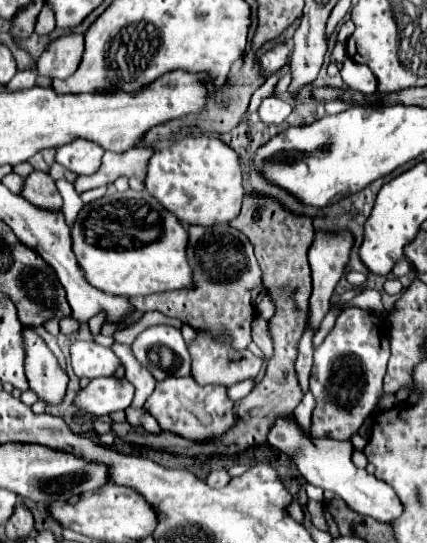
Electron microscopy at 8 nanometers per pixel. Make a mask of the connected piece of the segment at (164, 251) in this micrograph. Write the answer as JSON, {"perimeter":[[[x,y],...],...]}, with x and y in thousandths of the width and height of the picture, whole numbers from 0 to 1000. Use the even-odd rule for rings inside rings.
{"perimeter":[[[267,352],[197,378],[164,429],[169,462],[201,517],[244,540],[304,551],[450,521],[436,481],[436,422],[347,352]]]}

